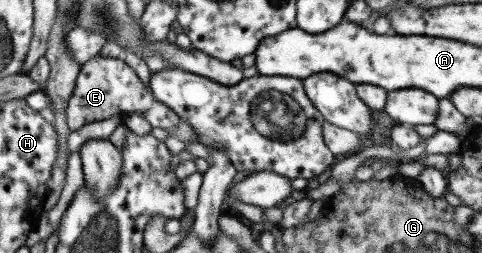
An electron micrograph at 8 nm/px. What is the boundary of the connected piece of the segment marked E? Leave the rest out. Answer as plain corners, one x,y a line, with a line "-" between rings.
94,56
80,65
80,71
74,82
70,98
65,108
66,124
69,131
76,130
84,124
109,118
114,114
124,114
125,121
129,122
131,116
142,113
144,120
150,128
163,128
168,135
181,140
184,144
197,141
198,136
188,122
182,121
162,102
158,102
149,88
146,88
140,79
119,58
104,58

